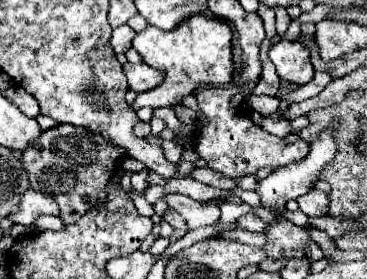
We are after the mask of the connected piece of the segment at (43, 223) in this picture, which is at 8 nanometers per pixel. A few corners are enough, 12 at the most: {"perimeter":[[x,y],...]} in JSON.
{"perimeter":[[43,215],[31,226],[37,232],[65,228],[61,218]]}

